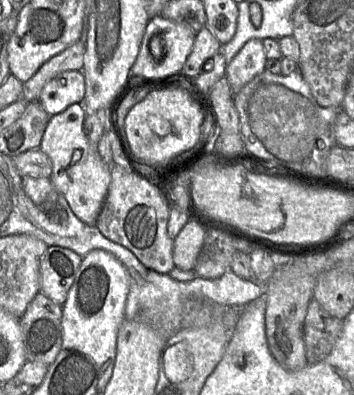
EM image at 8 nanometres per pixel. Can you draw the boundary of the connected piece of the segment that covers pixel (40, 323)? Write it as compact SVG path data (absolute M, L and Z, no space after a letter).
M38 292L20 318L26 359L51 365L62 345L62 306Z

